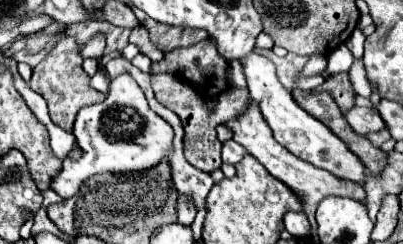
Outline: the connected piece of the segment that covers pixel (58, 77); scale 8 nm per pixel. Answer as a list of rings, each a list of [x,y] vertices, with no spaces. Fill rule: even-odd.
[[[69,36],[67,40],[61,40],[47,56],[43,62],[39,62],[35,68],[33,68],[33,76],[29,80],[29,86],[41,94],[47,104],[49,104],[49,116],[51,120],[67,130],[67,132],[73,132],[73,122],[75,122],[75,116],[77,112],[87,106],[87,104],[97,104],[105,98],[103,92],[91,88],[91,76],[83,70],[83,58],[79,54],[79,44],[75,42],[73,36]]]

